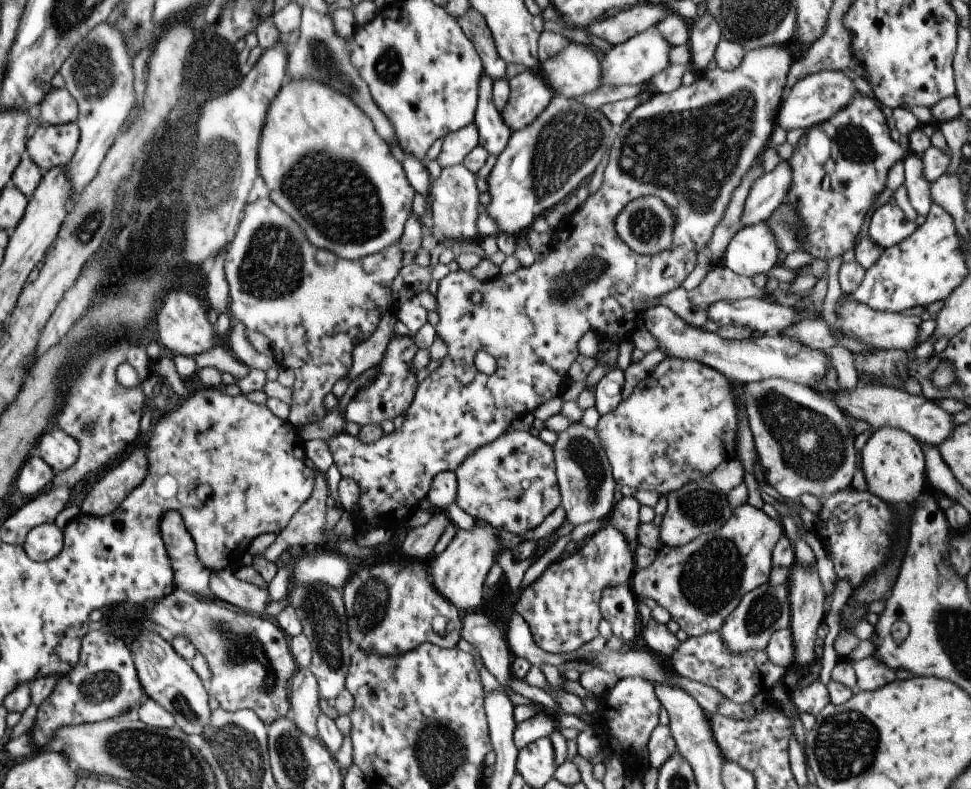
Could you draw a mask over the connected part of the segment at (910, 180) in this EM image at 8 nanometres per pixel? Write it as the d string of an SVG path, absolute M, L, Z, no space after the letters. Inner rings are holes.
M909 152L901 162L904 174L903 186L909 206L916 212L926 213L932 203L929 196L930 183L923 178L921 158Z

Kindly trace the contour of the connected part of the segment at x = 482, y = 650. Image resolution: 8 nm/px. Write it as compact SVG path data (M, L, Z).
M466 612L461 618L461 639L477 650L485 669L505 688L505 695L513 706L531 705L531 701L515 694L509 686L513 678L511 664L513 655L505 636L499 628L483 614Z

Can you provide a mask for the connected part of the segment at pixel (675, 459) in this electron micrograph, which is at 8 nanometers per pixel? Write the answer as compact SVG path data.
M665 357L648 376L635 384L630 396L597 420L595 434L612 470L613 481L633 491L653 491L659 496L666 496L691 481L699 481L711 474L721 462L735 456L735 400L741 399L741 392L741 383L727 379L717 370L695 360Z

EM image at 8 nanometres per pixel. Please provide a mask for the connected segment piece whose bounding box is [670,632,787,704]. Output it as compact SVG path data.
M719 632L706 633L699 637L688 637L679 642L671 654L671 666L677 676L699 682L715 688L717 692L736 704L751 701L761 692L770 692L773 684L782 682L787 670L767 660L764 650L747 650L747 652L731 652L721 642Z

